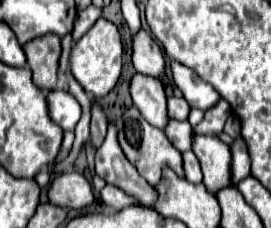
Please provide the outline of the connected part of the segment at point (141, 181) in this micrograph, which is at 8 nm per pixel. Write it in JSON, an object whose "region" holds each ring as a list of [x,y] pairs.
{"region":[[[114,123],[108,125],[108,135],[104,143],[96,151],[96,175],[100,175],[106,183],[120,187],[124,193],[132,195],[140,205],[152,207],[156,199],[156,189],[148,185],[144,177],[128,163],[126,155],[120,151],[118,143],[118,127]]]}

